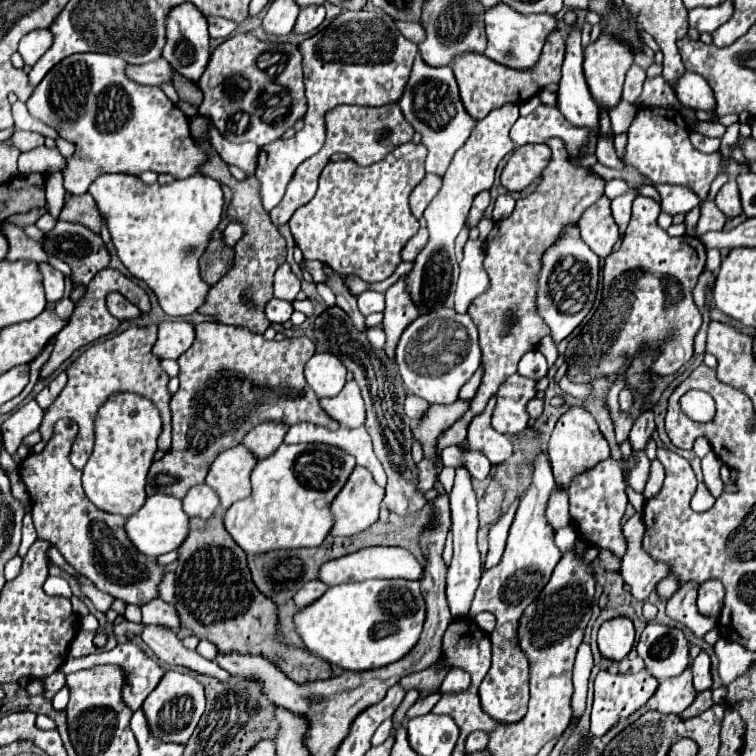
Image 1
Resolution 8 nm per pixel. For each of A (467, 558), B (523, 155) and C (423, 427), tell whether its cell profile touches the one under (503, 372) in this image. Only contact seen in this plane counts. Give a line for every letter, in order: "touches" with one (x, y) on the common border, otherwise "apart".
A: touches (453, 481)
B: touches (549, 159)
C: touches (444, 431)

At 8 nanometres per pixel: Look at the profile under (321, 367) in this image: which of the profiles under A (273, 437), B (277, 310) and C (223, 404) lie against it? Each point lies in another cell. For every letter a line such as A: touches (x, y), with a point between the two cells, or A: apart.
A: apart
B: apart
C: touches (305, 376)

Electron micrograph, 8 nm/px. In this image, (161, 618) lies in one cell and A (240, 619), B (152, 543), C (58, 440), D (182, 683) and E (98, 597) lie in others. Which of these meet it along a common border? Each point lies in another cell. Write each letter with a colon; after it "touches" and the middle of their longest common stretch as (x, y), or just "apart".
A: touches (177, 613)
B: apart
C: touches (149, 601)
D: apart
E: apart

